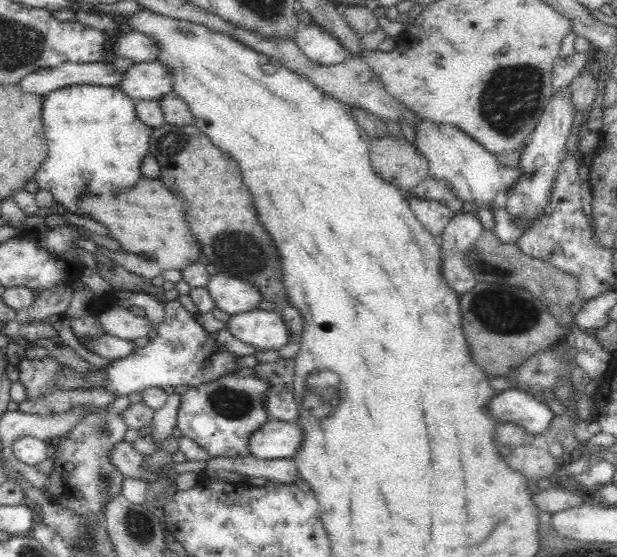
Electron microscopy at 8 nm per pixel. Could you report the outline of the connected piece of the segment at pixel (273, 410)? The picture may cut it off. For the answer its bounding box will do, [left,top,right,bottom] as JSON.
[252,357,300,423]

